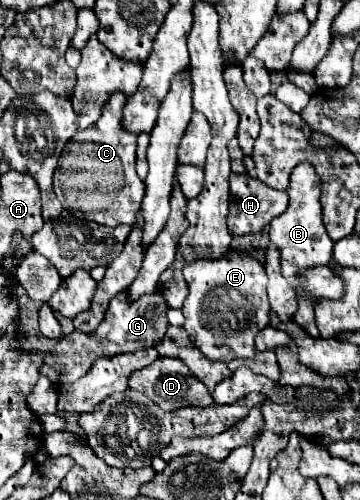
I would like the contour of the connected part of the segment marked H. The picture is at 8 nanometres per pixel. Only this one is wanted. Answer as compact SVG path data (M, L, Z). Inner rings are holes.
M230 174L230 220L228 228L232 236L244 236L250 232L264 230L272 218L280 216L288 208L288 194L284 190L270 188L262 184L258 178L252 178L248 174Z

